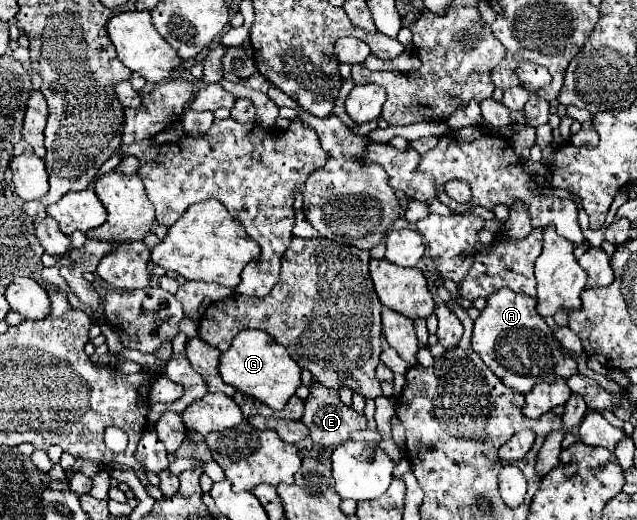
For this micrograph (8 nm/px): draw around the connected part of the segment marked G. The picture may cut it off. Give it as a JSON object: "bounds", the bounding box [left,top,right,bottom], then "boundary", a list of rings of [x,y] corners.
{"bounds":[218,330,300,410],"boundary":[[[264,330],[240,332],[232,340],[232,346],[226,352],[222,352],[218,370],[226,384],[264,402],[272,410],[282,410],[300,386],[300,366],[290,358],[288,350],[284,346],[278,346],[272,340],[272,336]]]}

